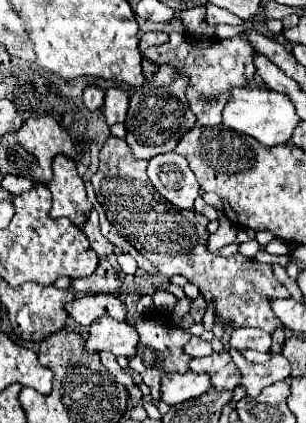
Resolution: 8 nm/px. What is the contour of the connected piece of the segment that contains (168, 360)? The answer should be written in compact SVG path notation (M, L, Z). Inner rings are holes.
M139 316L131 320L133 328L139 332L139 344L137 344L137 354L129 358L129 368L139 372L143 382L151 388L151 394L159 400L159 380L163 374L169 372L187 372L189 370L189 354L185 354L185 344L189 342L189 334L185 330L177 330L171 320L161 316L161 320L153 316Z

